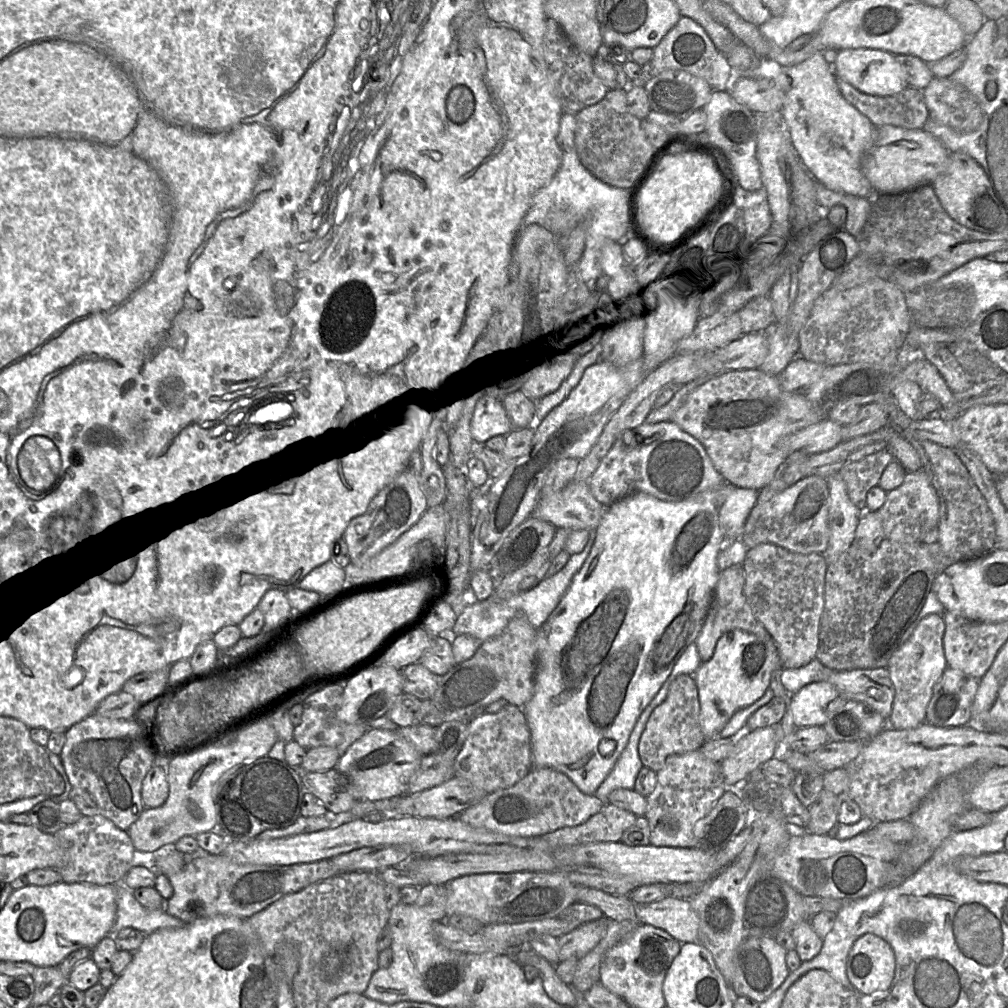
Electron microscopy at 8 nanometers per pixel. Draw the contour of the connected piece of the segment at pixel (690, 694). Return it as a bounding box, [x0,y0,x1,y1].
[638,675,706,772]

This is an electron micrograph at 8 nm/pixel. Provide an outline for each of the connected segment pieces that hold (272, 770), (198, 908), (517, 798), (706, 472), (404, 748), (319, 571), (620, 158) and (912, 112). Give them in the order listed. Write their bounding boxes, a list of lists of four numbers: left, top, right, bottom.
[[211,756,306,841],[167,849,339,924],[459,768,604,837],[588,421,727,507],[335,728,421,802],[298,560,346,597],[575,89,654,189],[835,74,929,129]]

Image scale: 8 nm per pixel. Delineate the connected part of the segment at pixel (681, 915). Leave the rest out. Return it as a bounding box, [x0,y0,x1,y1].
[635,897,699,943]

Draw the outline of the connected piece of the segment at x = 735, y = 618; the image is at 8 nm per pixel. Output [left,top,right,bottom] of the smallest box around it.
[695,565,771,662]

